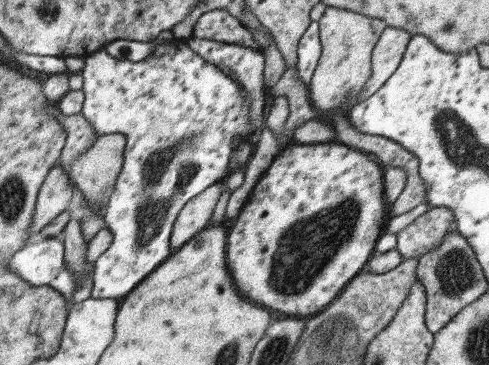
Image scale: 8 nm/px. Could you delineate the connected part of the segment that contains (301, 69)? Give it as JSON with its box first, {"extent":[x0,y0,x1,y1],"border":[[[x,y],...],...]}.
{"extent":[297,21,322,84],"border":[[[311,21],[297,44],[297,72],[304,83],[309,84],[310,79],[312,79],[321,54],[322,44],[319,39],[319,21]]]}

